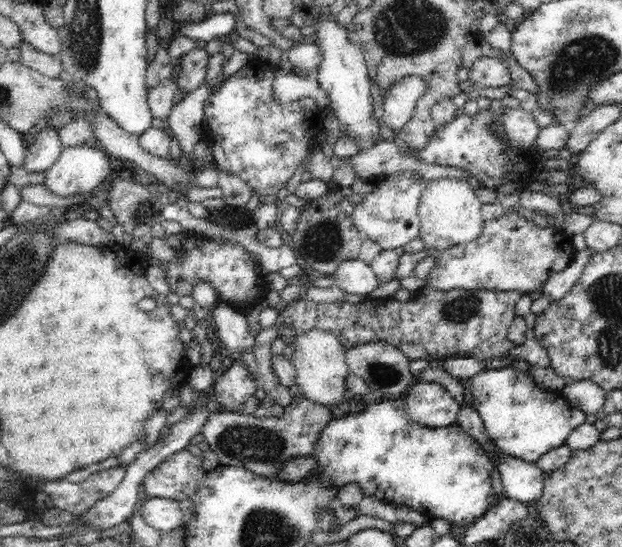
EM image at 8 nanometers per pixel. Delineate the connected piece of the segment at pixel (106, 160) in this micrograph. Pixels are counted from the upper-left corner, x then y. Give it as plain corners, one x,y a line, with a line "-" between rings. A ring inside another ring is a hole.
76,145
76,147
63,148
60,157
46,172
45,188
53,194
61,197
75,195
90,195
105,180
110,171
114,170
114,160
110,155
96,146

